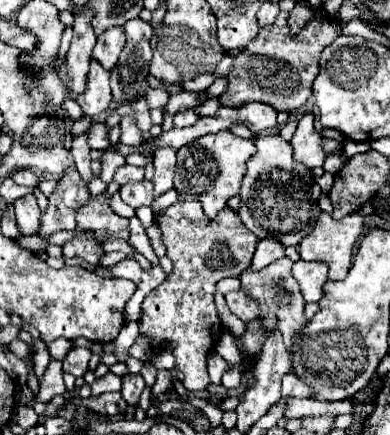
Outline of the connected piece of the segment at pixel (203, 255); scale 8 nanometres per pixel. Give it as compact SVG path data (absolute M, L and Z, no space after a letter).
M199 201L173 203L159 217L159 227L163 231L163 245L167 247L167 257L173 261L173 273L145 297L141 305L141 319L139 319L141 333L151 337L153 345L165 343L175 353L177 367L183 373L183 387L187 391L203 391L209 385L209 375L205 365L207 351L213 347L213 343L219 339L219 333L221 333L221 321L213 303L215 285L223 277L239 277L251 265L257 239L255 235L251 235L251 231L243 225L239 215L231 207L221 209L215 219L209 219L203 213Z

